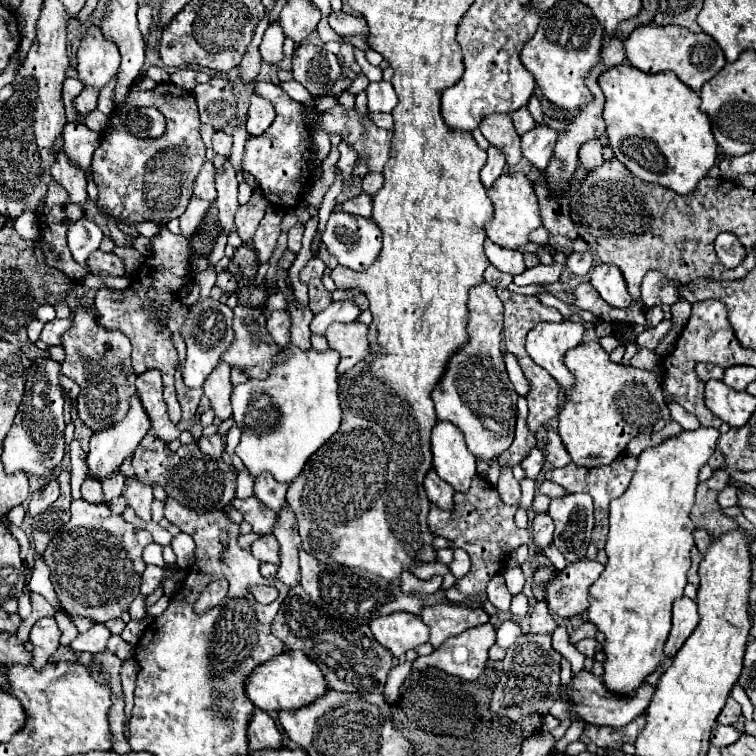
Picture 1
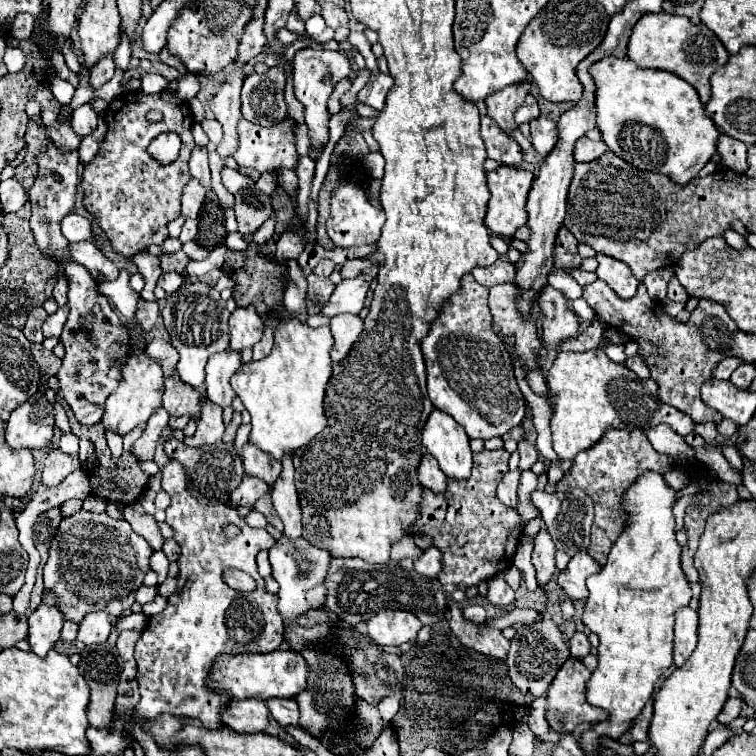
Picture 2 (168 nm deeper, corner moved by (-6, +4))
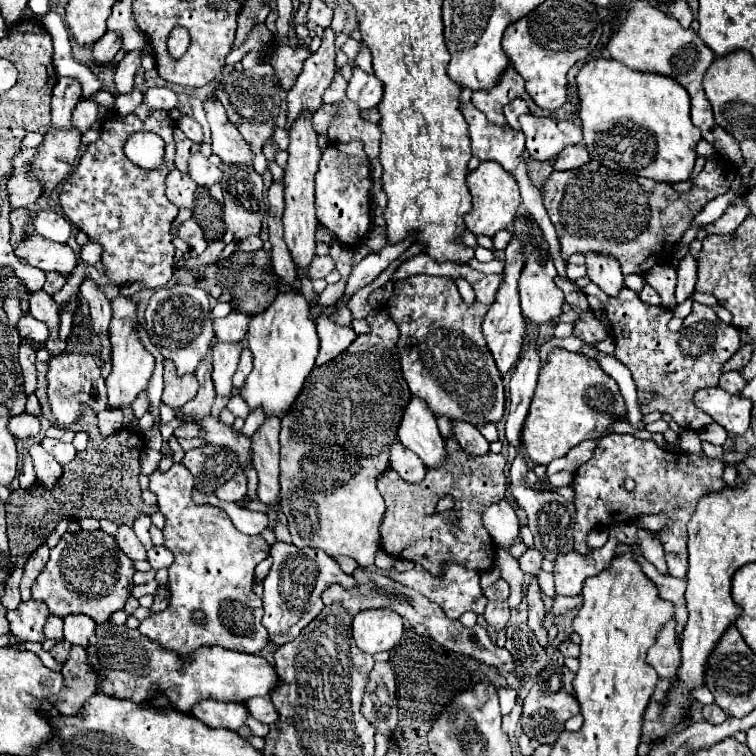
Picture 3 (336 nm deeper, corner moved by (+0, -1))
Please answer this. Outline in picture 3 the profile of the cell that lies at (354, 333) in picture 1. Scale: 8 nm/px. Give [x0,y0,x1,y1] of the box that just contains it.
[316,315,356,365]

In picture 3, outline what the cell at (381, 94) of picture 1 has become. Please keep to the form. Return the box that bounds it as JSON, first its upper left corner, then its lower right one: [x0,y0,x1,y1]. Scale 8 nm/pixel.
[346,69,382,109]

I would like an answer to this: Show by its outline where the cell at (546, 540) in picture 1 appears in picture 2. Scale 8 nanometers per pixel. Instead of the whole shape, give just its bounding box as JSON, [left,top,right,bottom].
[532,528,556,586]

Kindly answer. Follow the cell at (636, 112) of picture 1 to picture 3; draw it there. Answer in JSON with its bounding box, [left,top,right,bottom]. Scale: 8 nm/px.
[576,59,700,181]

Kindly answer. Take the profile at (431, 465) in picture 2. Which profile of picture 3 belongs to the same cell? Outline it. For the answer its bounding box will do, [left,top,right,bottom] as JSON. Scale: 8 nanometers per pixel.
[388,441,426,483]

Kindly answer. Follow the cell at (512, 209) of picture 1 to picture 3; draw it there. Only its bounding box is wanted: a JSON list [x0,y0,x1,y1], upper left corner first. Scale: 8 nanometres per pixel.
[464,161,522,237]

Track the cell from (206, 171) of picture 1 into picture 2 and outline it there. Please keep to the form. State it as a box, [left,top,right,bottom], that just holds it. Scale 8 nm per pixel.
[190,148,212,190]

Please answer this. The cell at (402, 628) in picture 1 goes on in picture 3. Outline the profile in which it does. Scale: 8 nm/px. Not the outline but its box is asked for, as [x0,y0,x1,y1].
[352,609,404,653]

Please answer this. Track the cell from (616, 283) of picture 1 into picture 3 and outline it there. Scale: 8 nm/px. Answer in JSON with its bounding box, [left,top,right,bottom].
[586,253,624,297]

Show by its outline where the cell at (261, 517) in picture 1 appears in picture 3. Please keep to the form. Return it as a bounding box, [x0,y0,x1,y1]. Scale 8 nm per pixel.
[214,469,246,503]

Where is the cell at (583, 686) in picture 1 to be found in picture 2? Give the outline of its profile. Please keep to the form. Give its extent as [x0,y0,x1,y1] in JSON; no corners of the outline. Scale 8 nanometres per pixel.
[546,658,608,734]

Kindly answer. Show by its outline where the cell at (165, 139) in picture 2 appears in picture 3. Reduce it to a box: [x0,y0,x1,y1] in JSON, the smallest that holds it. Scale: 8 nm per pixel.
[124,133,164,169]

